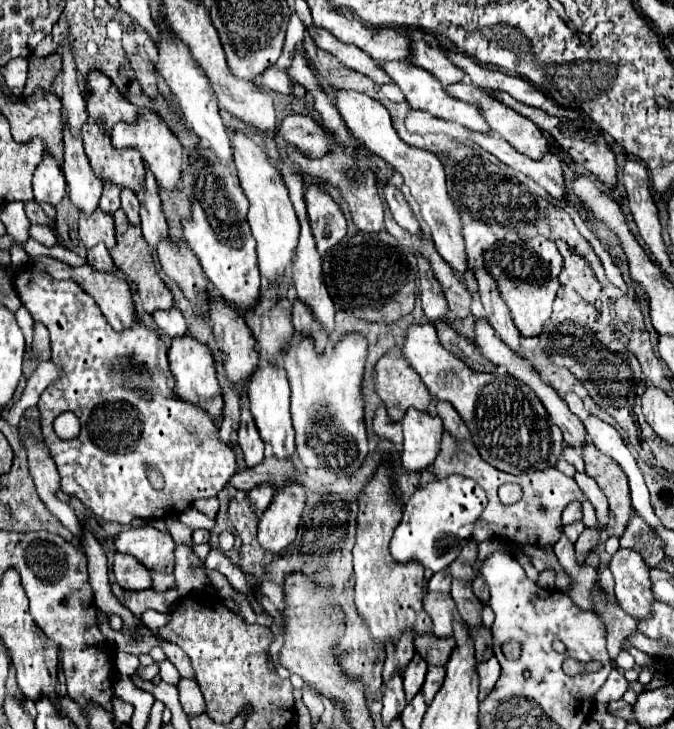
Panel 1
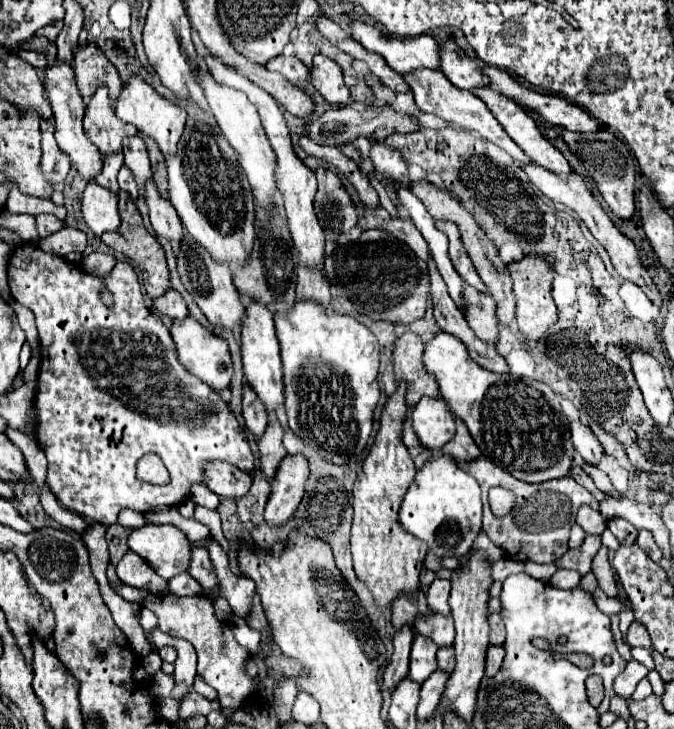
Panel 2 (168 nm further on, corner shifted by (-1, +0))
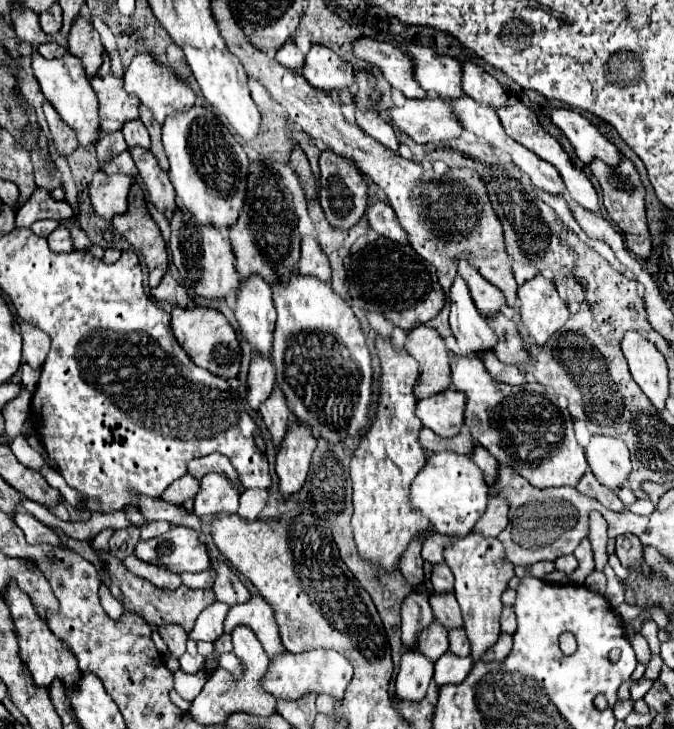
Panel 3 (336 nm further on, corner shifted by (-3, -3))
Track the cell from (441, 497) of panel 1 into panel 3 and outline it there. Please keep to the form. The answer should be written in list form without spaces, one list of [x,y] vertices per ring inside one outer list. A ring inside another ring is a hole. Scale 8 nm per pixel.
[[[441,451],[433,453],[427,459],[427,465],[413,479],[409,499],[413,509],[433,525],[435,533],[447,535],[449,539],[461,539],[473,531],[485,511],[487,483],[483,481],[479,467],[467,455]]]

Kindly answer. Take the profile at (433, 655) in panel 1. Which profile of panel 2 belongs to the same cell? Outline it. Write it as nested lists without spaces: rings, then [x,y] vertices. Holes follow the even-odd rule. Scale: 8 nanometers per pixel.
[[[429,612],[427,616],[419,616],[415,624],[417,632],[431,638],[439,646],[449,646],[455,640],[455,628],[451,616],[437,616],[437,612]]]

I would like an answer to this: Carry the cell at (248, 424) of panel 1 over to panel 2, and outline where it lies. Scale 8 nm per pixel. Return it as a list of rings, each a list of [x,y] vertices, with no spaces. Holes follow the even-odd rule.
[[[243,384],[243,418],[247,428],[261,438],[265,428],[267,428],[267,412],[265,406],[261,404],[261,400],[257,400],[257,396],[253,396],[253,388],[249,388],[249,384]]]

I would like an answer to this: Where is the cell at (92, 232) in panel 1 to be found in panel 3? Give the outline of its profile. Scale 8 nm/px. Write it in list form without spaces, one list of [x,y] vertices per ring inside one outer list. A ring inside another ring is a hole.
[[[97,171],[89,185],[89,199],[95,213],[107,221],[111,221],[115,215],[123,215],[127,211],[127,193],[131,183],[133,177]]]

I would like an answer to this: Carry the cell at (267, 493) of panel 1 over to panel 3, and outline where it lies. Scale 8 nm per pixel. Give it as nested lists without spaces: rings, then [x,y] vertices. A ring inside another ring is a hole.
[[[275,389],[271,393],[271,399],[267,403],[263,403],[263,407],[259,409],[267,429],[269,429],[269,435],[271,435],[271,441],[275,447],[279,447],[279,443],[283,441],[285,433],[287,433],[287,427],[289,427],[289,407],[283,399],[283,393],[279,389]]]

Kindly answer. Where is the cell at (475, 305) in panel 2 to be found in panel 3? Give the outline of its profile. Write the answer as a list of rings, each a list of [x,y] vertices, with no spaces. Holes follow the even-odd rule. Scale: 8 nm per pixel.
[[[499,311],[499,313],[491,315],[487,319],[487,323],[491,325],[491,329],[497,335],[497,343],[493,347],[493,353],[497,355],[497,359],[501,359],[503,363],[511,363],[511,365],[517,365],[521,361],[531,361],[519,333],[517,333],[515,323],[507,315],[503,315]]]

